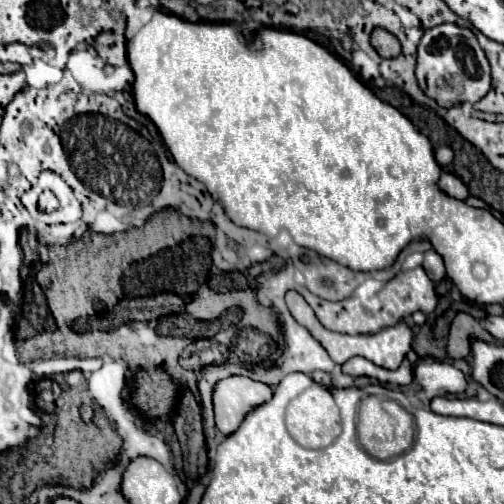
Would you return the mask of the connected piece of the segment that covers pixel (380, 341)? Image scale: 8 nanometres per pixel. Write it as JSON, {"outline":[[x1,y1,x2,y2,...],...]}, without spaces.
{"outline":[[288,292,286,294,286,304,290,308,290,314,296,318,298,324,302,324,304,328,308,328,308,332,326,348,326,352,330,354,330,358,336,362,336,364,344,364,346,360,350,360,352,356,364,356,368,358,370,362,374,362,376,366,382,366,382,368,388,368,388,370,394,370,398,368,398,364,404,360,404,356,410,352,410,344,412,344,412,330,406,322,400,322,396,326,390,326,390,328,382,328,380,332,374,332,374,334,356,334,356,336,350,336,350,334,338,334,338,332,332,332,332,330,326,330,318,318,314,316,314,310,306,304,306,300,298,294,298,292]]}

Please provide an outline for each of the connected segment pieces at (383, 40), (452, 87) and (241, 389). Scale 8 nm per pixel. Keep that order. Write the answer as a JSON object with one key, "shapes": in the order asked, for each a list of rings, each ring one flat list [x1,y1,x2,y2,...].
{"shapes":[[[376,28,372,32,372,46,374,50,382,56,382,58,394,58,400,54,400,42,396,36,392,36,388,30,384,28]],[[440,24,424,32,418,46,416,78,422,92,444,108,462,102,478,102,490,90,490,66,476,36,456,24]],[[230,376,218,382,214,390,214,414,216,426,224,436,238,430,238,424,254,410,258,404,270,400,272,388,254,382,244,376]]]}

